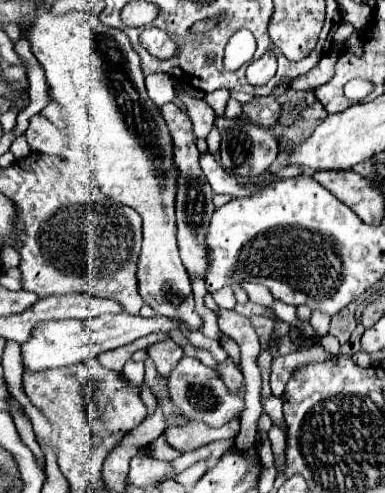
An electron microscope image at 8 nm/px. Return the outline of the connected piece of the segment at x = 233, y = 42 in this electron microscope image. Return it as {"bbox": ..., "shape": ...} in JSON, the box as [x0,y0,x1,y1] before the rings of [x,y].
{"bbox":[223,29,256,71],"shape":[[[240,29],[228,41],[223,60],[224,68],[236,71],[252,59],[256,50],[253,34],[248,29]]]}

